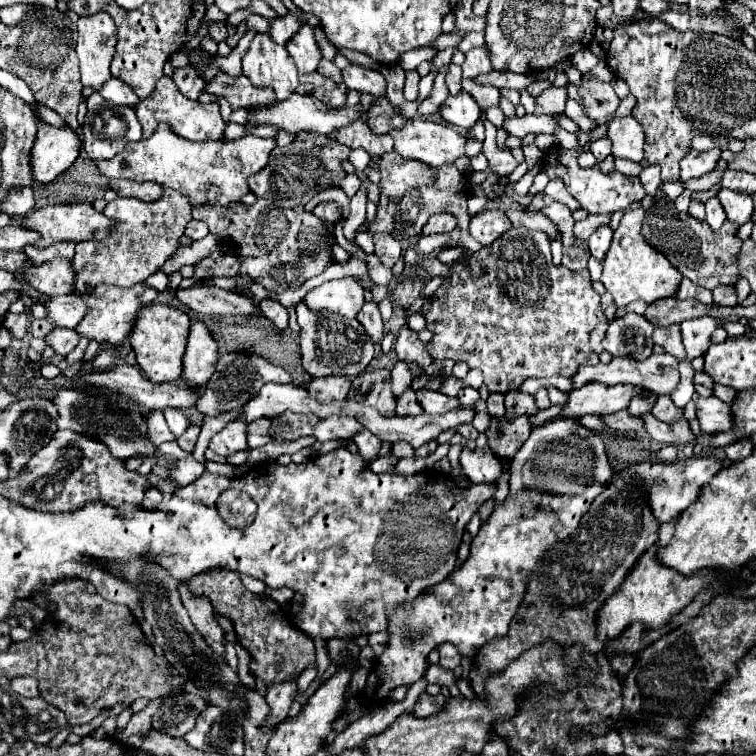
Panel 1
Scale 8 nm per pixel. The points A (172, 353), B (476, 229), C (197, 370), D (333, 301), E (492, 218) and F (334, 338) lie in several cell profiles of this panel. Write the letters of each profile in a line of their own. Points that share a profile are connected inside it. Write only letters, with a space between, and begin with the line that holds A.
A
B E
C
D
F

